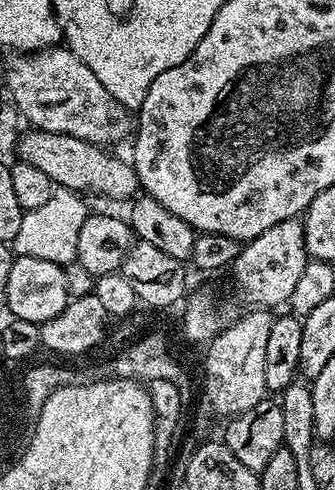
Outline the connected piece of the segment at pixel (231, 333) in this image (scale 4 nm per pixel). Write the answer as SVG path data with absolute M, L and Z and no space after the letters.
M264 308L249 309L249 314L241 316L221 329L220 335L207 343L204 354L204 390L206 401L217 415L231 416L254 408L254 404L266 398L266 343L270 337L273 315Z

